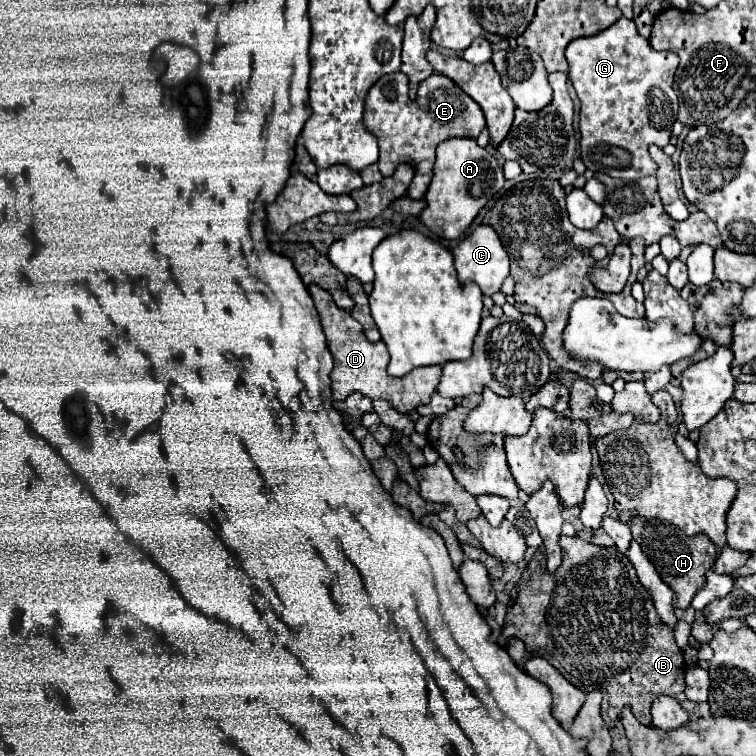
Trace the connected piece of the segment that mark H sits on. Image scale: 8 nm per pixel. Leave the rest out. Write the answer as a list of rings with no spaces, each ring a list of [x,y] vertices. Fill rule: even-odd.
[[[635,517],[631,533],[633,539],[641,545],[647,559],[655,565],[661,579],[675,591],[675,605],[681,609],[689,607],[695,593],[705,585],[705,571],[711,569],[717,557],[715,543],[705,533],[689,537],[679,527],[673,527],[673,523],[665,523],[663,519]]]

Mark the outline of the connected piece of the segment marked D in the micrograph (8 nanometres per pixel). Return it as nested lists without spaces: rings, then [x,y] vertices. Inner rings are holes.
[[[317,283],[309,285],[311,297],[315,301],[315,307],[321,315],[321,323],[323,323],[323,331],[327,337],[327,345],[329,351],[333,353],[335,359],[335,367],[333,367],[333,399],[341,401],[345,399],[349,393],[363,393],[369,399],[385,399],[393,405],[395,411],[399,413],[409,413],[413,409],[417,409],[419,405],[425,405],[431,395],[437,391],[437,385],[441,381],[441,367],[433,365],[433,367],[421,367],[417,371],[413,371],[413,377],[389,377],[387,375],[387,363],[389,363],[389,353],[385,343],[371,343],[369,339],[365,339],[363,327],[361,323],[357,323],[357,319],[353,319],[353,315],[347,309],[341,309],[333,303],[333,297],[329,295],[329,291],[321,289]]]

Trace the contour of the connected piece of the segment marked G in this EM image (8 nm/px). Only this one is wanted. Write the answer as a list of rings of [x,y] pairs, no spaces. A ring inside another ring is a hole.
[[[619,19],[617,23],[613,23],[609,29],[597,33],[597,35],[591,35],[591,37],[581,37],[581,39],[573,39],[573,43],[567,45],[565,49],[565,57],[569,61],[569,79],[577,91],[577,97],[581,99],[581,121],[579,121],[579,131],[581,131],[581,159],[585,161],[587,169],[591,171],[603,171],[611,177],[617,177],[617,179],[627,179],[627,181],[637,181],[641,177],[647,177],[647,175],[655,175],[657,171],[657,163],[651,159],[647,147],[651,143],[655,145],[661,145],[665,147],[669,143],[669,137],[671,137],[671,127],[673,123],[677,121],[677,95],[673,91],[673,75],[675,75],[675,69],[679,65],[679,57],[669,53],[669,51],[655,51],[649,41],[645,37],[639,35],[633,19]]]

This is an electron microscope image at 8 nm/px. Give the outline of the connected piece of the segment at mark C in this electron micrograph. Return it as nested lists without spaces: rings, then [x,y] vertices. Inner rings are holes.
[[[477,225],[471,231],[471,235],[467,235],[453,249],[453,257],[455,257],[455,269],[457,269],[461,285],[467,281],[473,281],[481,287],[483,295],[489,295],[489,297],[501,289],[505,277],[509,275],[509,255],[501,245],[499,235],[489,225]]]

